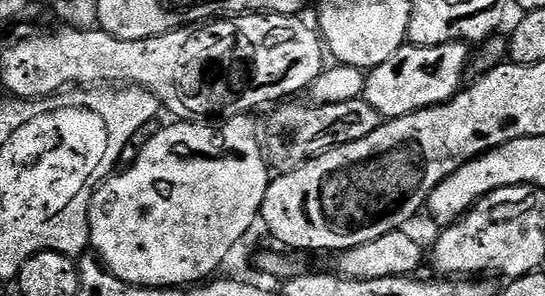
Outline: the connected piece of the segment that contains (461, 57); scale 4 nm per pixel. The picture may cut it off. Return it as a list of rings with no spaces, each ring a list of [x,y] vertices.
[[[466,43],[429,47],[405,45],[398,49],[398,53],[394,53],[394,57],[382,61],[382,65],[367,72],[362,97],[385,120],[406,117],[427,107],[438,107],[450,101],[461,90],[469,62],[470,47]]]

